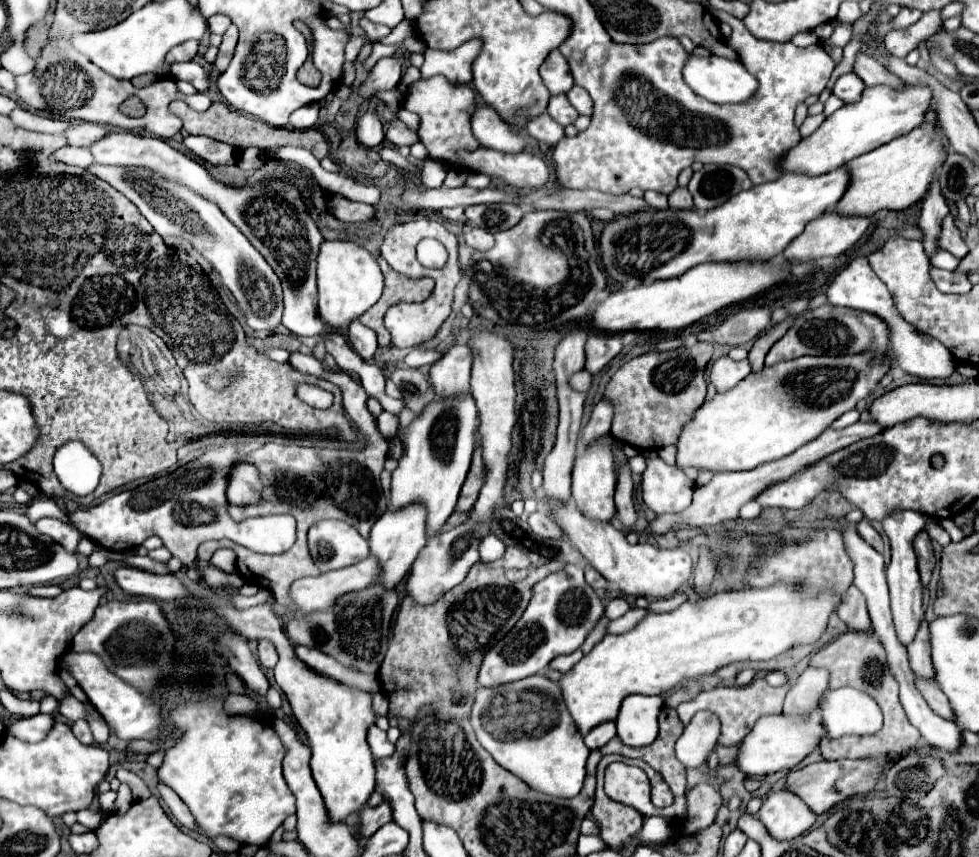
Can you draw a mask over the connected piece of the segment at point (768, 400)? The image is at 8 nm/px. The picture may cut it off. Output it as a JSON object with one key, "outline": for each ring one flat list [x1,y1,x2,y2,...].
{"outline":[[861,352,847,356,801,356,765,368,761,370,761,374,749,374,733,390,715,394,713,400,703,402,693,422,689,422,689,426,685,426,685,430,681,432,681,438,677,442,677,464,709,468,713,472,735,472,753,470,759,464,793,454,805,442,817,438,841,414,853,410,859,400,867,398,891,368,893,358]]}

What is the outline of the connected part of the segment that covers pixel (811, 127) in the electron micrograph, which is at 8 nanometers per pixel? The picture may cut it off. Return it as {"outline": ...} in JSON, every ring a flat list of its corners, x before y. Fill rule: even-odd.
{"outline":[[819,114,819,116,807,116,807,120,805,120,805,122,801,124,801,128,799,128,801,136,803,136,803,138,811,136,811,134,821,126,823,120,825,120,825,114]]}

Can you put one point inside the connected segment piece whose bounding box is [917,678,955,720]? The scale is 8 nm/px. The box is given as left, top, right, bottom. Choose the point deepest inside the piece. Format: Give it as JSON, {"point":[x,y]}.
{"point":[931,692]}

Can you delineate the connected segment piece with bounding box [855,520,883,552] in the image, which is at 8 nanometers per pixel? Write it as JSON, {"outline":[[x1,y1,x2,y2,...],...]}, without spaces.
{"outline":[[861,520,855,528,857,528,859,536,861,536,867,544,871,544,877,552,883,552,883,540,881,540,881,536,877,534,877,530,875,530,867,520]]}

